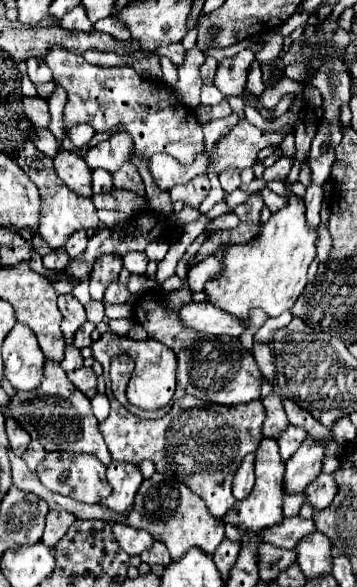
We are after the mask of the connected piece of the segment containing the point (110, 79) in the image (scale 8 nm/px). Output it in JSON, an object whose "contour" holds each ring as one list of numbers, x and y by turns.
{"contour":[[55,45,47,57,47,65,51,67,55,81,67,87,67,105,63,111,65,127,73,123,89,123,95,131,107,133,115,127,121,127,133,139,133,145,143,145,143,157,131,159,137,167,139,175,147,185,147,201,151,209,169,215,173,211,173,203,169,191,161,191,149,171,149,159,155,153,167,153,181,161,183,165,191,165,199,153,203,153,203,129,191,109,177,99,175,89,165,83,165,87,151,77,139,75,131,67,99,67,87,63,81,55,69,53,67,49]]}

